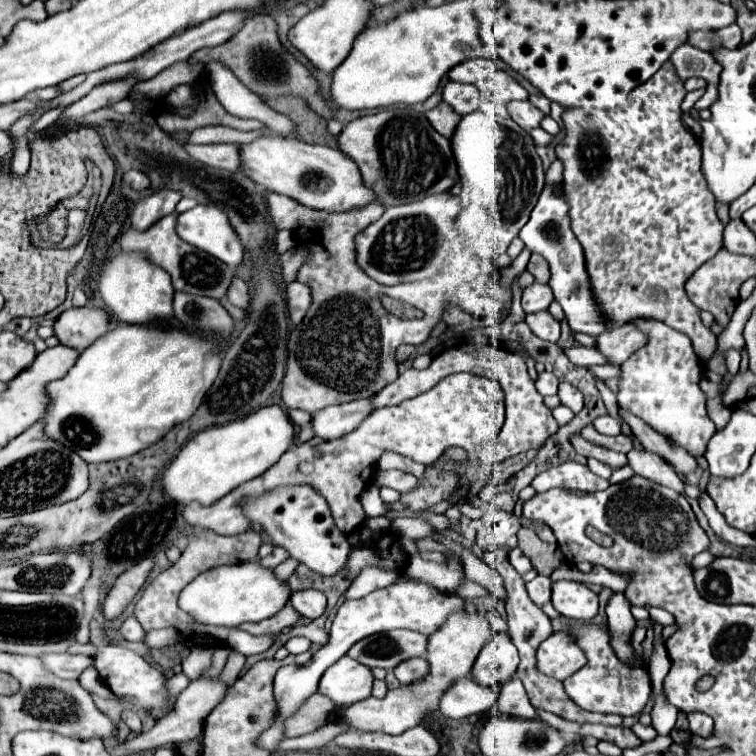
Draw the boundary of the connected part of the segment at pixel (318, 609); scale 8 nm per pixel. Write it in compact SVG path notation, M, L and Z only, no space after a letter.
M316 589L292 593L290 603L300 615L304 615L308 619L318 619L326 609L326 597L322 591L316 591Z

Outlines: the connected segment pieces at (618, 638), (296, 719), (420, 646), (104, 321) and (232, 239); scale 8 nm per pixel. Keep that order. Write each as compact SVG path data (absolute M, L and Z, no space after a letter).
M612 593L606 605L608 615L608 627L610 627L610 639L612 649L616 651L616 657L622 663L636 663L638 655L632 651L632 631L636 627L636 619L630 613L630 601L624 597L624 593Z
M310 695L300 709L284 721L284 737L300 737L316 731L318 725L324 725L334 713L334 703L324 699L324 695Z
M408 629L370 635L352 645L348 655L362 665L394 669L396 663L426 655L426 635Z
M72 307L64 311L56 325L56 337L62 345L84 351L110 327L110 313L100 307Z
M196 205L194 209L178 215L176 233L190 245L206 251L208 255L238 267L244 257L244 247L224 211L212 205Z

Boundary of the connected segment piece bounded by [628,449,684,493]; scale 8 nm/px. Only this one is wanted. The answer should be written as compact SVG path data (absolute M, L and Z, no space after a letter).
M632 449L628 453L628 463L636 475L642 475L642 477L646 477L658 485L670 487L678 493L684 491L684 485L678 479L674 467L666 459L660 459L660 455L652 455L652 451L644 451L644 449Z

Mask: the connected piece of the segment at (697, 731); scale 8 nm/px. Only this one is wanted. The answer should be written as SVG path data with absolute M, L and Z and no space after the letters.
M690 713L688 721L690 721L690 731L694 735L698 735L698 737L712 737L714 735L712 717L708 717L704 713Z

